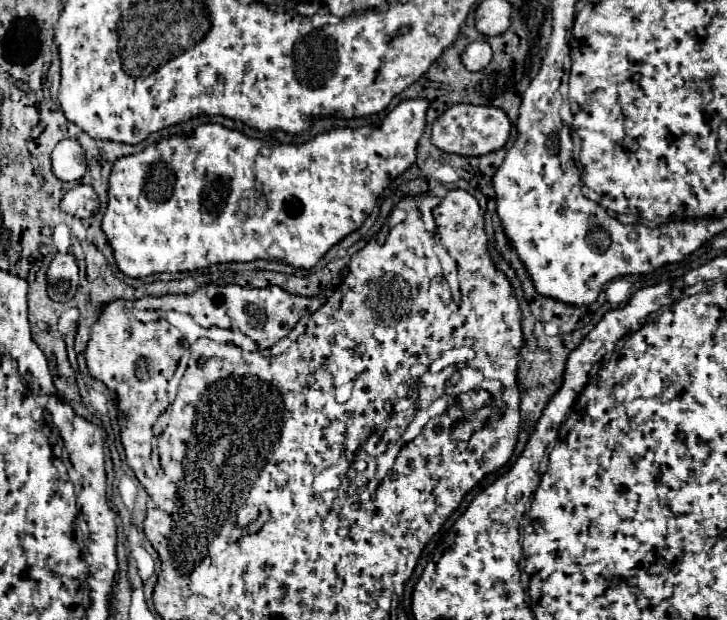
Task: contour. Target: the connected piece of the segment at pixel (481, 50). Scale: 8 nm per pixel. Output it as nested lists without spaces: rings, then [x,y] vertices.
[[[478,40],[478,42],[468,44],[460,58],[462,58],[462,64],[464,64],[466,70],[470,70],[470,72],[478,72],[478,70],[486,68],[486,64],[490,62],[490,58],[492,58],[492,50],[490,50],[490,46],[488,46],[486,40]]]

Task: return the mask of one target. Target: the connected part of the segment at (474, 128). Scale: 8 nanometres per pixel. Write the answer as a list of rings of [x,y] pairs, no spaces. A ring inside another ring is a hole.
[[[454,104],[432,124],[432,142],[444,152],[460,156],[482,156],[500,150],[510,136],[508,116],[494,106],[474,106],[474,104]]]

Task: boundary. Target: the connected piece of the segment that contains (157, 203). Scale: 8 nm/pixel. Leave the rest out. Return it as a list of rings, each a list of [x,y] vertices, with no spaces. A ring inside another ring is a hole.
[[[422,98],[418,100],[404,100],[400,102],[379,126],[369,125],[358,128],[358,130],[350,130],[350,128],[334,128],[328,134],[320,134],[314,140],[310,140],[308,144],[302,146],[290,146],[276,142],[275,140],[262,140],[248,138],[242,132],[236,130],[228,130],[220,124],[202,124],[196,128],[196,132],[190,138],[168,138],[168,140],[160,140],[152,146],[148,146],[146,150],[142,150],[140,154],[134,156],[122,156],[114,162],[110,180],[108,180],[108,210],[102,218],[102,230],[106,234],[106,238],[110,240],[110,246],[114,248],[114,258],[118,262],[120,272],[124,272],[126,276],[132,278],[144,278],[150,274],[158,274],[158,272],[192,272],[198,268],[206,268],[210,264],[222,264],[222,262],[252,262],[258,258],[270,258],[270,260],[284,260],[286,264],[292,264],[296,268],[312,268],[318,264],[318,260],[334,246],[338,244],[344,236],[348,236],[350,232],[358,230],[362,226],[362,222],[366,220],[366,216],[372,212],[378,196],[382,194],[382,190],[390,184],[392,178],[396,178],[398,174],[402,174],[404,170],[408,170],[414,160],[416,160],[416,146],[418,140],[422,136],[424,124],[426,124],[426,110],[428,110],[428,102],[422,102]],[[263,141],[271,141],[273,147],[270,150],[262,148]],[[270,248],[278,248],[278,254],[272,254]]]

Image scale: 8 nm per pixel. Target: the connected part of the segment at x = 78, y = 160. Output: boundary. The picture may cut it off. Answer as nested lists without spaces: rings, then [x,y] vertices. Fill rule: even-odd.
[[[62,140],[52,152],[52,172],[66,182],[76,182],[86,172],[86,154],[74,140]]]

